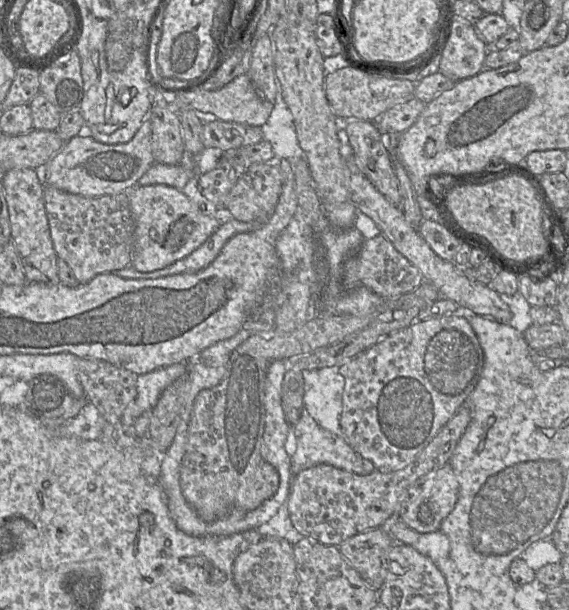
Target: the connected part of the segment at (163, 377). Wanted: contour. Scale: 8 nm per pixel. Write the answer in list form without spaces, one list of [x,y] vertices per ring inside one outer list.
[[[182,361],[137,375],[137,393],[134,400],[125,409],[121,422],[132,427],[135,420],[145,411],[152,411],[162,392],[177,378],[188,371],[189,361]]]

